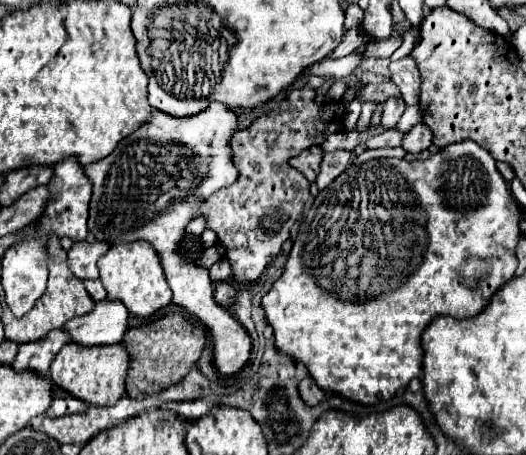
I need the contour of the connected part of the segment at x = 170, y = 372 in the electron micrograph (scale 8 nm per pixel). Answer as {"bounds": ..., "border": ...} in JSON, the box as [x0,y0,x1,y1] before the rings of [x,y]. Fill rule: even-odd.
{"bounds":[122,309,206,399],"border":[[[176,309],[160,319],[128,329],[122,343],[128,347],[132,359],[126,377],[126,393],[134,399],[142,399],[144,393],[152,395],[174,385],[198,363],[206,345],[206,329],[190,319],[184,311]]]}

